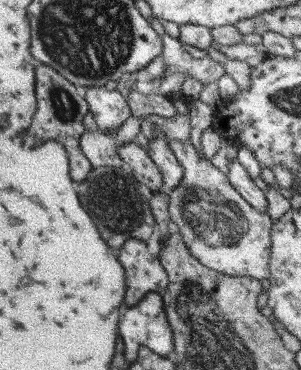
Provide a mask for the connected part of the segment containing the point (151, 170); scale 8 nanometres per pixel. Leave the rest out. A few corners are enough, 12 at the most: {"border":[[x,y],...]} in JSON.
{"border":[[137,143],[117,154],[135,179],[151,189],[165,187],[161,170]]}

